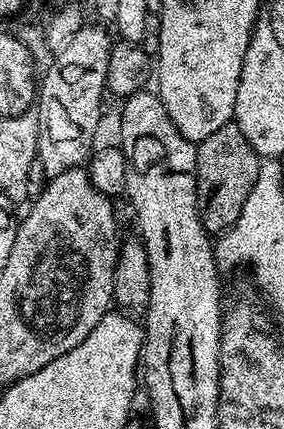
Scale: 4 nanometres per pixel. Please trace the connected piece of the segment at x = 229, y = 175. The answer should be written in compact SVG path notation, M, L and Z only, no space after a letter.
M233 122L220 126L216 134L208 134L198 145L198 207L202 225L211 234L221 234L240 218L252 186L256 186L260 157L244 138L240 126Z

